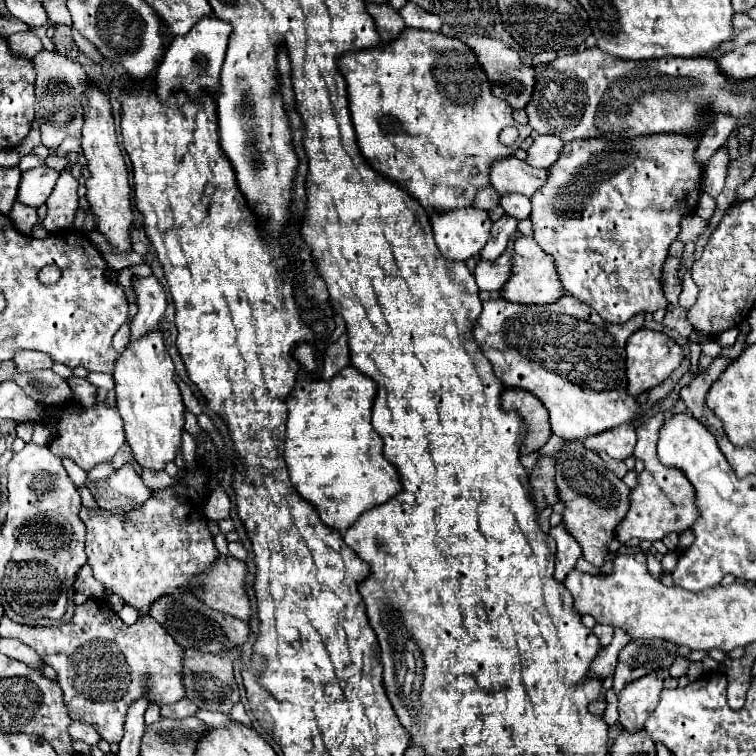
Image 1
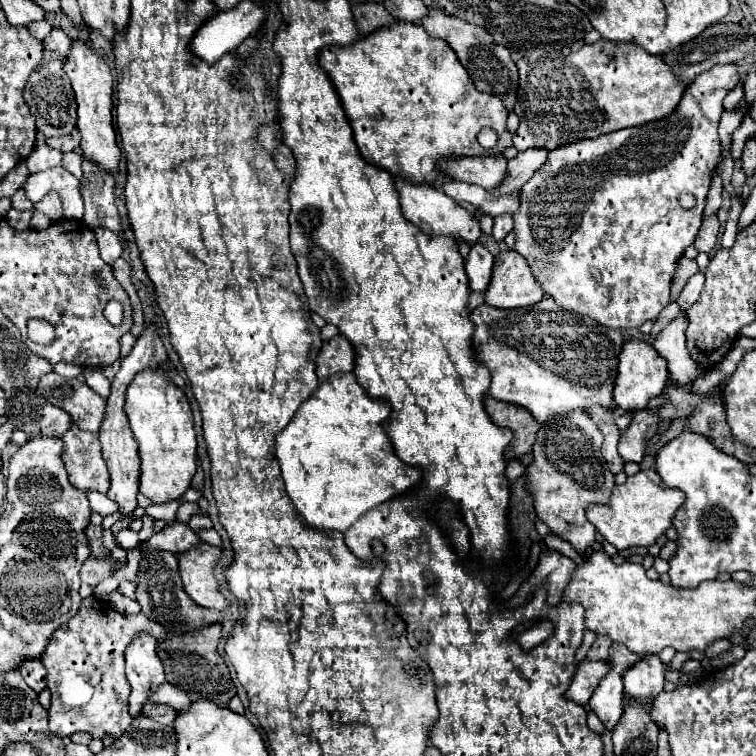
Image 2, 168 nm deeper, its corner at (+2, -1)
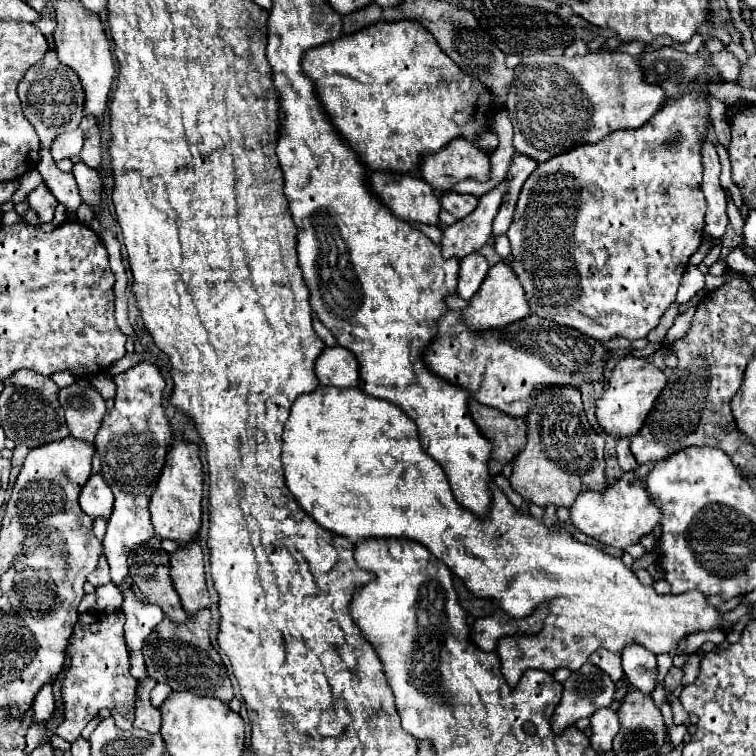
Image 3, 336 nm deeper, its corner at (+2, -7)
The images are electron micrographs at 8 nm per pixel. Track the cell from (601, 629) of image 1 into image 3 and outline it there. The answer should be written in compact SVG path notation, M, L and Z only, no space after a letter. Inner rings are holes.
M599 649L597 653L593 653L589 657L589 661L593 665L597 665L599 669L603 669L615 683L625 679L625 673L621 669L621 655L619 653L613 653L613 651L607 651L607 649Z

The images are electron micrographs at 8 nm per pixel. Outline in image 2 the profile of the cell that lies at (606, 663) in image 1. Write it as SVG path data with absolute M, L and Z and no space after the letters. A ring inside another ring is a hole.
M583 659L577 667L577 673L573 675L569 689L565 691L565 697L569 697L571 701L575 701L579 705L585 705L591 699L593 691L597 689L599 681L607 675L607 671L609 671L607 663Z

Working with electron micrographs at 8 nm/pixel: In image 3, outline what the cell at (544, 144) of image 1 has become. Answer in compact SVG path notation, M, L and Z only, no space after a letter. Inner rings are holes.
M505 181L497 185L493 191L479 199L477 209L465 219L457 221L443 231L441 255L443 259L463 259L475 251L479 251L487 239L491 237L491 223L497 215L497 209L505 195Z

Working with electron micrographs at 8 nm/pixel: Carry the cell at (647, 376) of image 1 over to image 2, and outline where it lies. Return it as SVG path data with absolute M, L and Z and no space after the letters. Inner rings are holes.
M629 339L621 353L619 353L619 375L615 381L615 391L613 391L613 401L619 409L623 411L639 411L645 409L645 401L651 397L657 397L663 393L667 385L667 361L655 351L655 347L643 339Z

